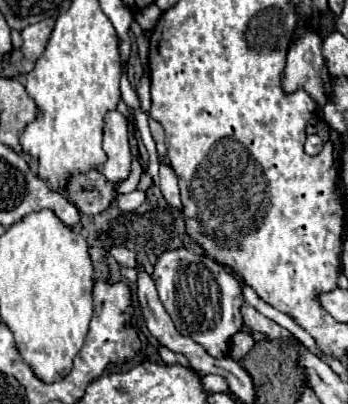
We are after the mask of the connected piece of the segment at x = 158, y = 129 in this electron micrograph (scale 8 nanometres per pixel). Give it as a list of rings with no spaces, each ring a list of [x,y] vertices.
[[[151,121],[151,135],[157,143],[157,151],[159,151],[159,159],[161,161],[167,161],[167,155],[165,155],[165,131],[163,131],[163,125],[159,121]]]

